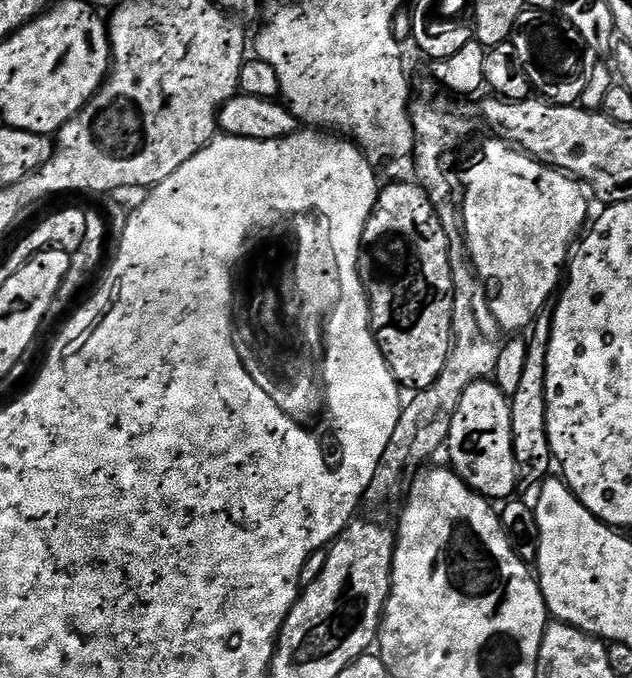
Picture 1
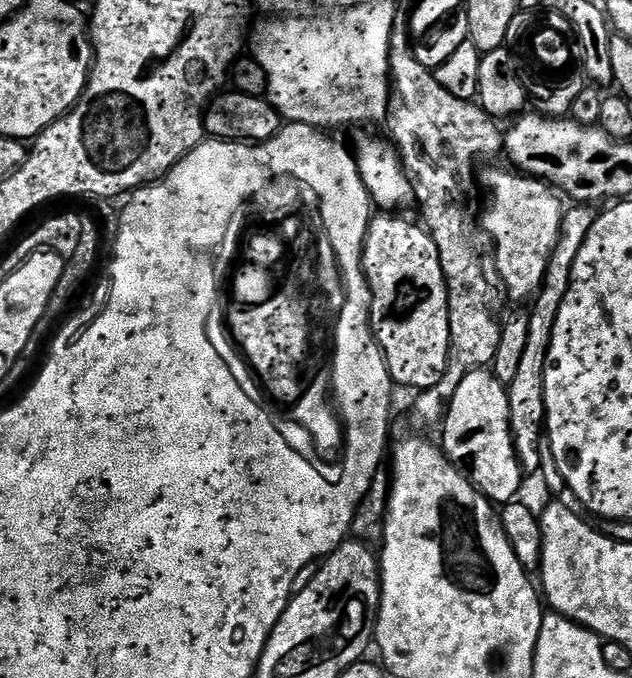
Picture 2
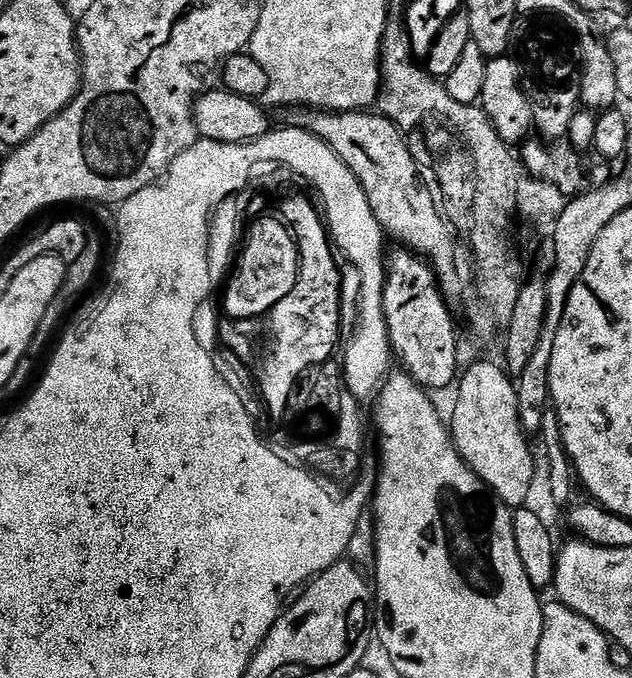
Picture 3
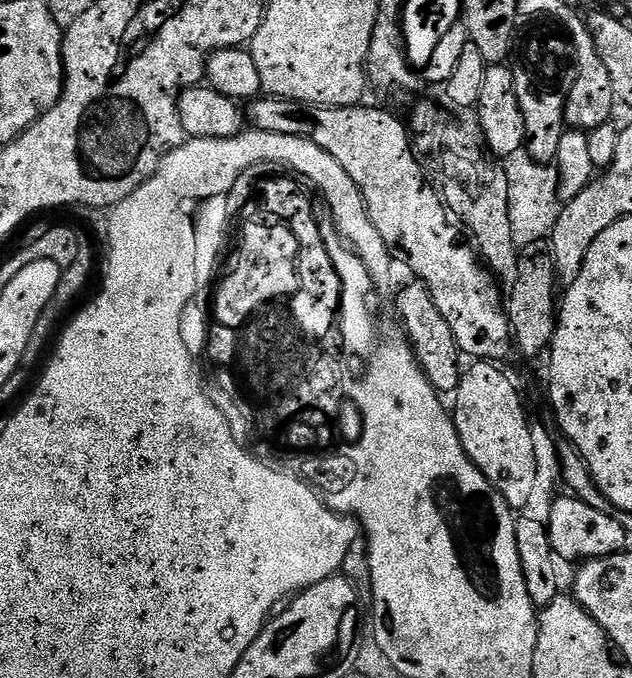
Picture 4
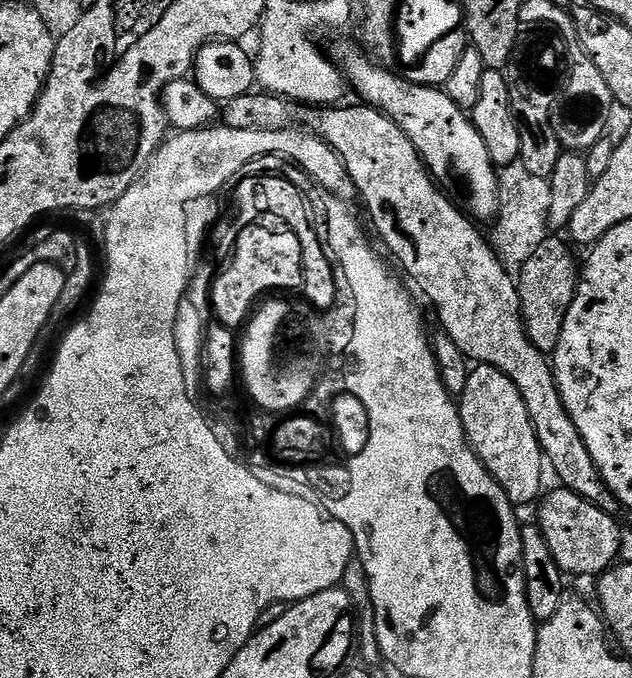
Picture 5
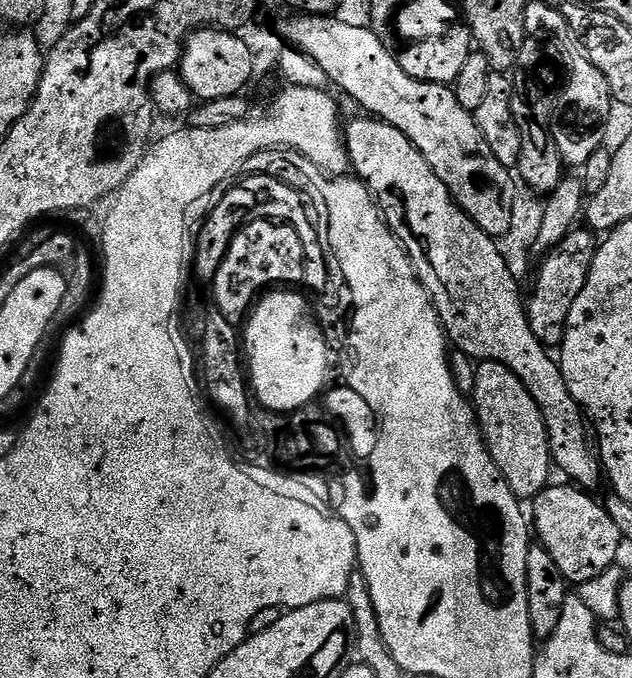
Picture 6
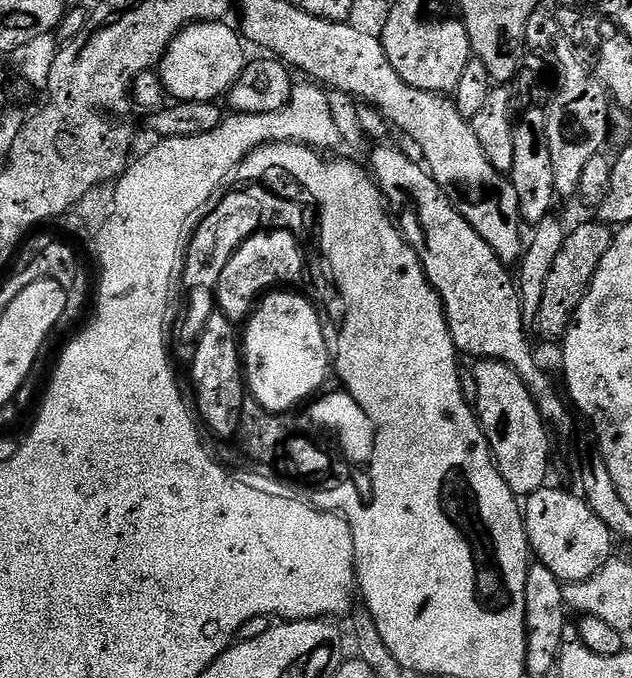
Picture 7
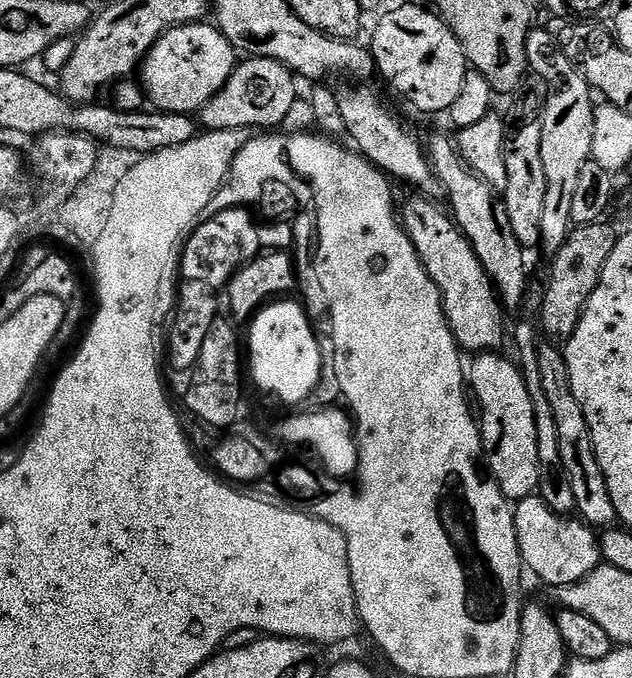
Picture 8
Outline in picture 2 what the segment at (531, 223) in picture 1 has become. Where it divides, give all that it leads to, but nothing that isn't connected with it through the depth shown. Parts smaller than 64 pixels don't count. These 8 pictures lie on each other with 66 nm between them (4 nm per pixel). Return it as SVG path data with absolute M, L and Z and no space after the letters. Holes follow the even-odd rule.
M496 168L493 172L488 172L484 176L484 188L488 191L488 209L484 212L484 224L482 220L482 228L491 240L491 243L494 245L494 251L496 250L496 268L500 271L500 279L498 280L499 283L506 289L507 299L512 302L514 302L514 300L531 301L533 297L535 297L536 293L539 292L544 286L544 279L548 273L548 264L552 260L552 252L555 251L556 245L560 243L560 227L564 222L564 213L566 208L565 205L560 205L561 197L558 195L557 189L553 187L553 185L543 180L529 178L516 170L507 171L508 172L503 172L502 169Z

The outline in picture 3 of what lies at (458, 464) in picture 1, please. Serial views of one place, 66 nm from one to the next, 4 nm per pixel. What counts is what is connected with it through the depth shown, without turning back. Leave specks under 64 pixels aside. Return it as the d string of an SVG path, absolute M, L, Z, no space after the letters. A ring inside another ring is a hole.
M484 359L467 365L459 377L452 420L450 416L450 435L470 470L478 474L480 481L502 503L515 510L524 507L533 481L534 448L528 445L529 437L518 418L518 394L513 377L499 363L491 364Z

